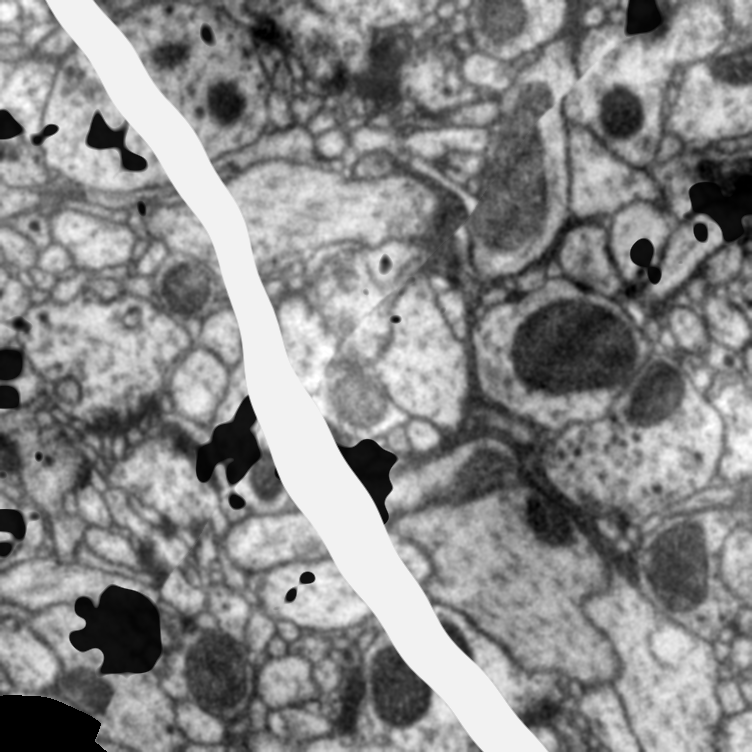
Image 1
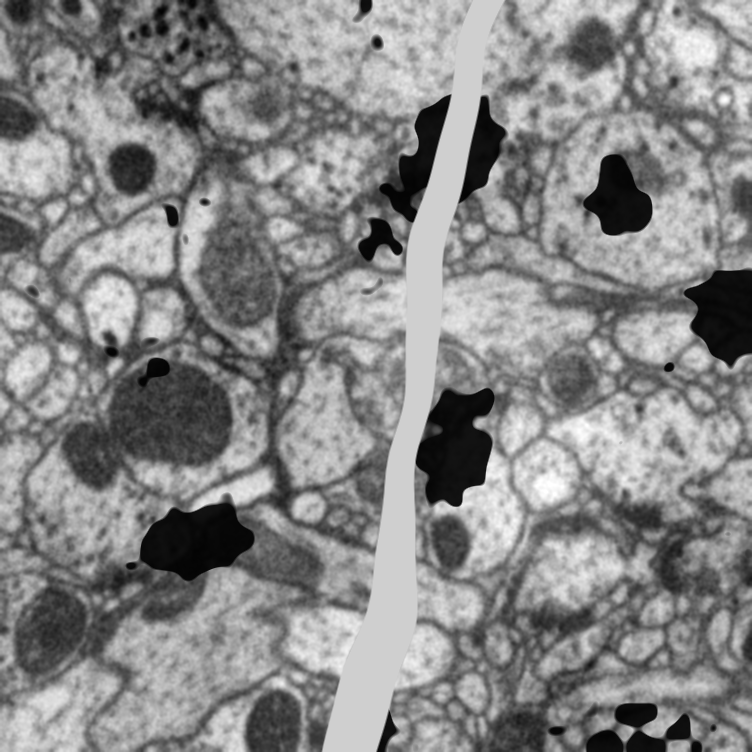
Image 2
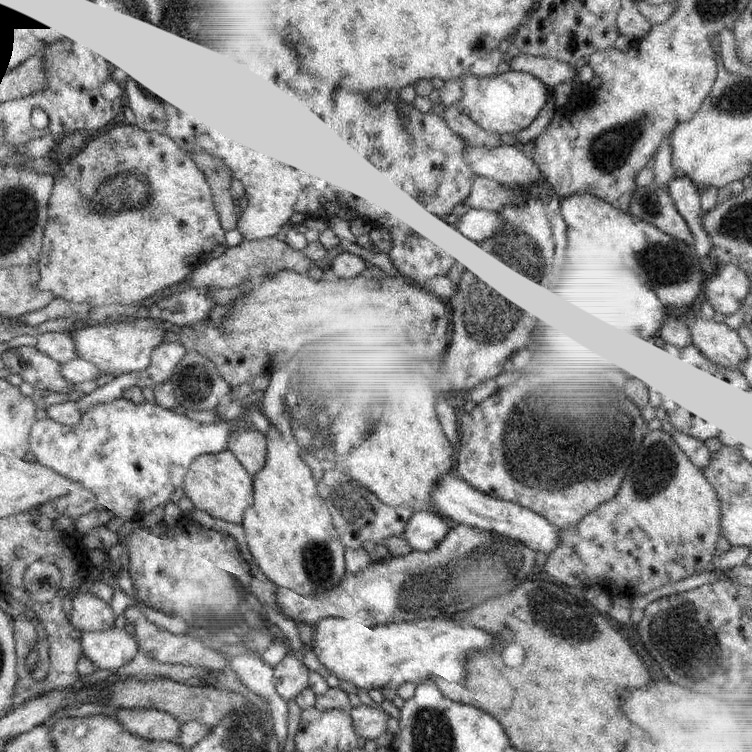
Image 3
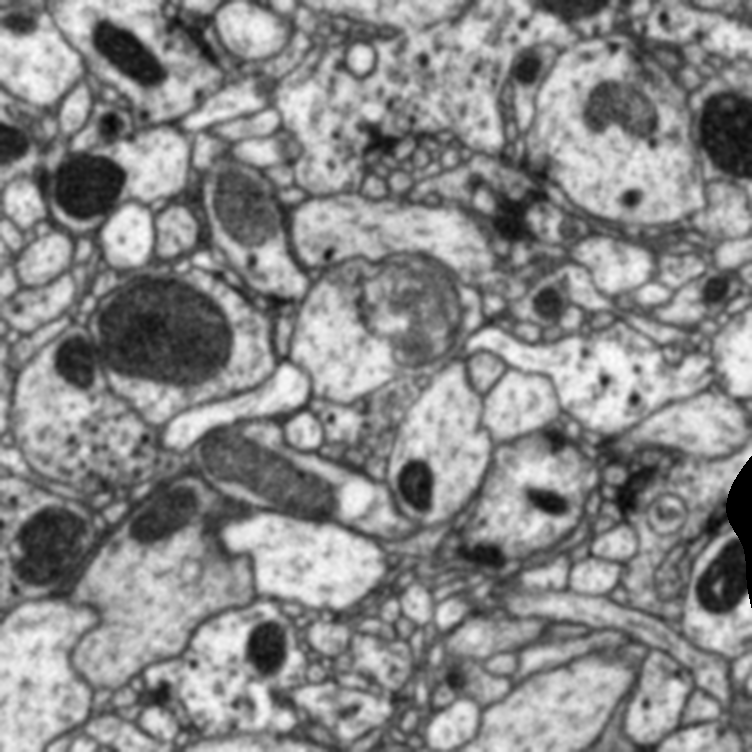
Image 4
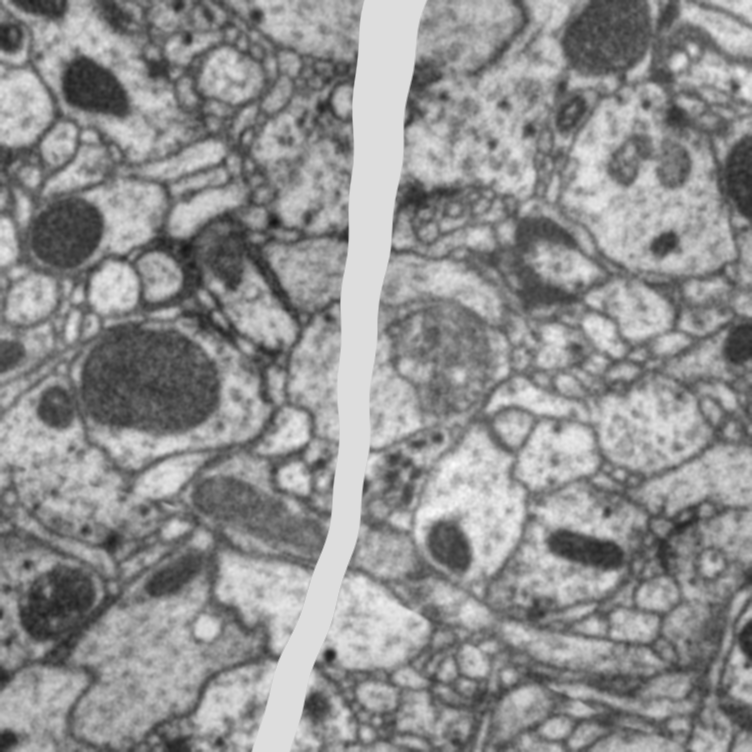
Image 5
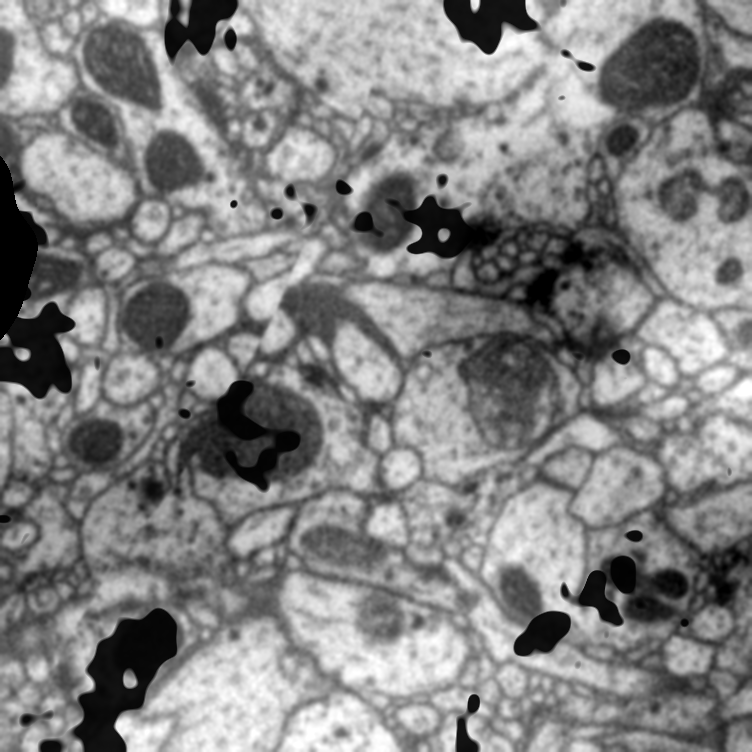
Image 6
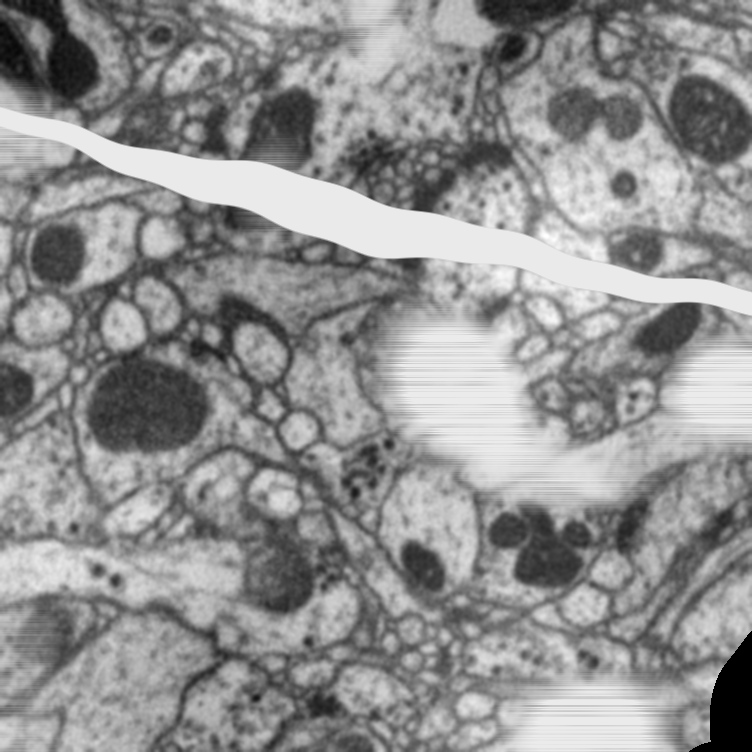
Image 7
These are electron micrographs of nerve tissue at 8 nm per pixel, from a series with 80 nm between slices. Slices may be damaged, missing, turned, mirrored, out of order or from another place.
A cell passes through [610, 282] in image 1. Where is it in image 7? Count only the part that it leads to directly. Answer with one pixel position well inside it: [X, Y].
[161, 306]

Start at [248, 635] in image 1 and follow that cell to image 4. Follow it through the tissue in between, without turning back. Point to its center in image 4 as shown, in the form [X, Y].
[415, 602]

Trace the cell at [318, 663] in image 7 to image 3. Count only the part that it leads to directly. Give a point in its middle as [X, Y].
[368, 722]

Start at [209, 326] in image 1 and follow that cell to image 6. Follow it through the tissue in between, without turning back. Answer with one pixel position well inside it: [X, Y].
[569, 468]

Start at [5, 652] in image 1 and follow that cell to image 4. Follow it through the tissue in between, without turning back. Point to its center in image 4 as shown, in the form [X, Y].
[663, 686]

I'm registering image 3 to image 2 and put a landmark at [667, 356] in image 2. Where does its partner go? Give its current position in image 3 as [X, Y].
[99, 367]

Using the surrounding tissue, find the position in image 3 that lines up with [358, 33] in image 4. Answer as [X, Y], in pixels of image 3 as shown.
[407, 93]

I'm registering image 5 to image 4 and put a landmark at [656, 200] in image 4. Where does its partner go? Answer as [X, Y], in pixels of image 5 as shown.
[684, 249]

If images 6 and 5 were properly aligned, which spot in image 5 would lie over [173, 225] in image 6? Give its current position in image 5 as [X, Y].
[84, 144]

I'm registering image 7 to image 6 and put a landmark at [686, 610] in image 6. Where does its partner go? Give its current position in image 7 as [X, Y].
[585, 561]

